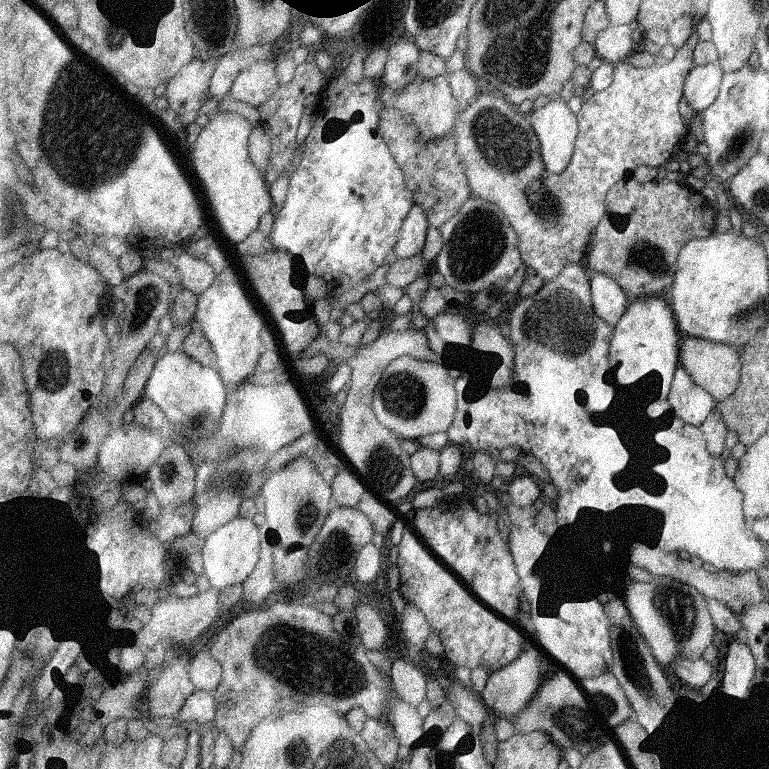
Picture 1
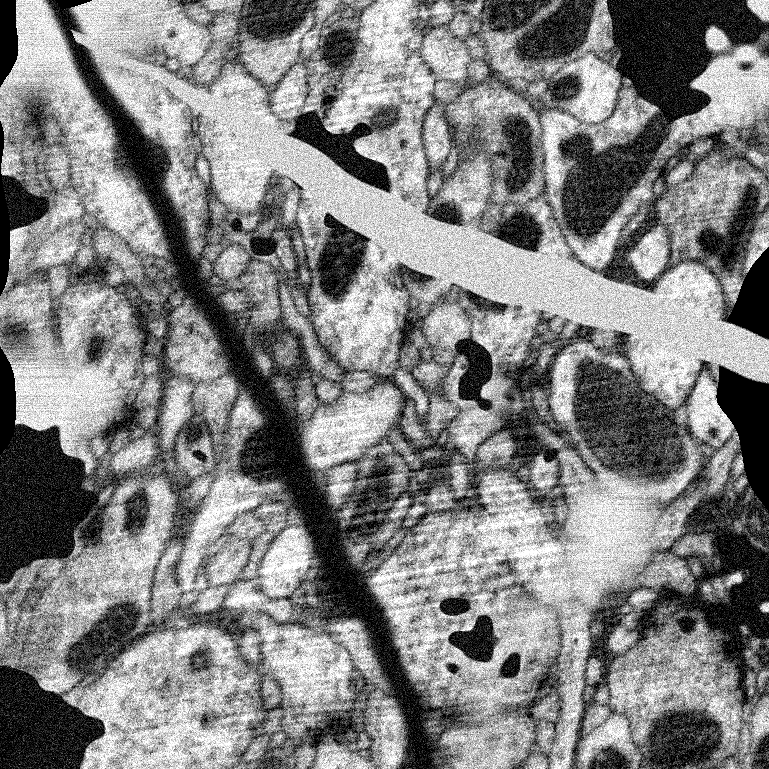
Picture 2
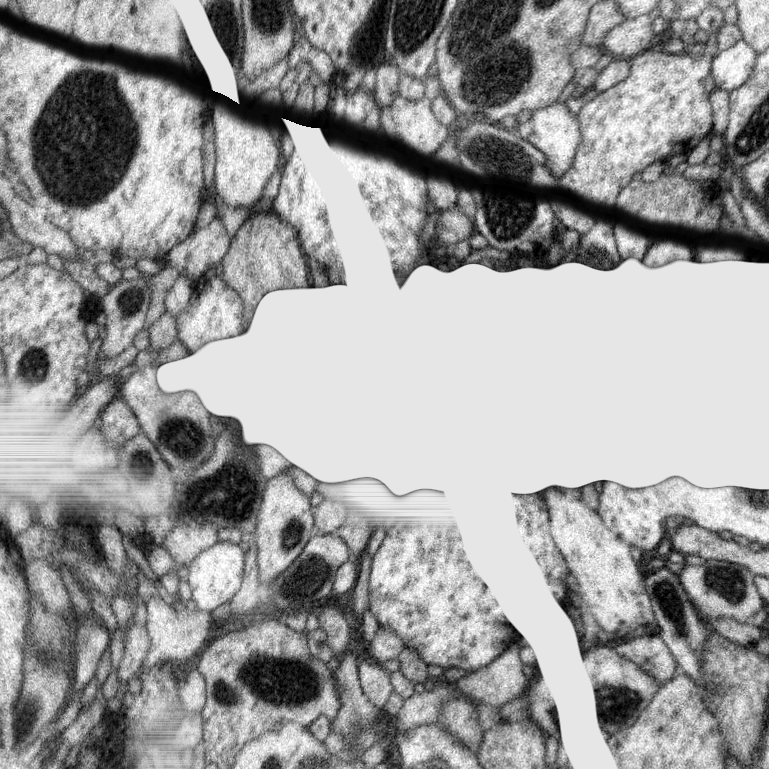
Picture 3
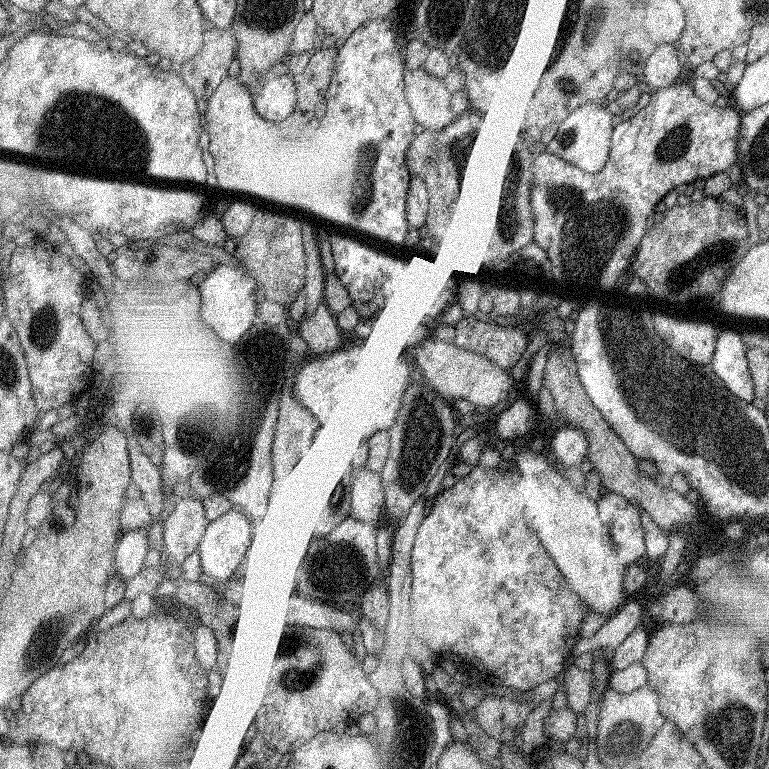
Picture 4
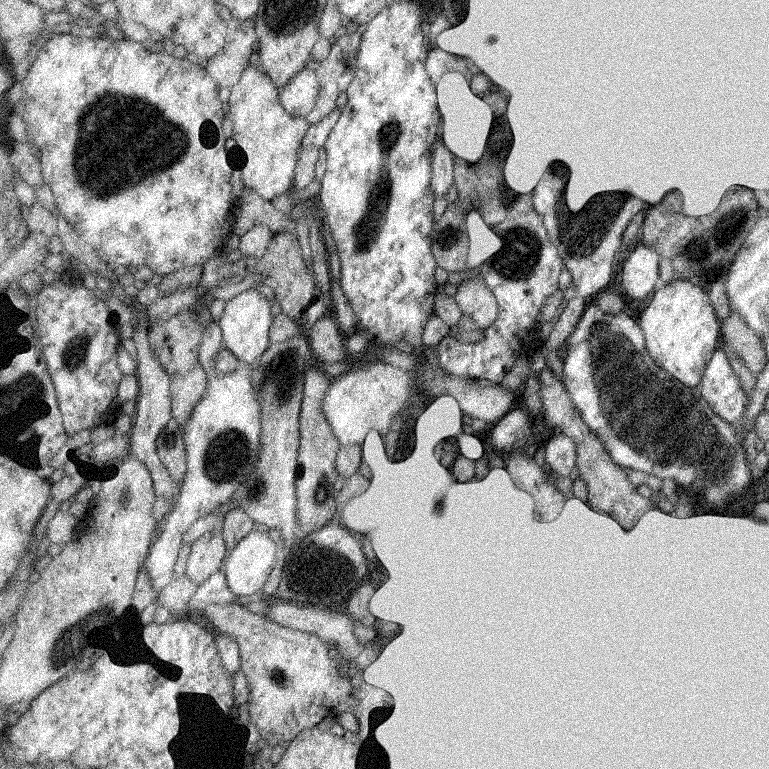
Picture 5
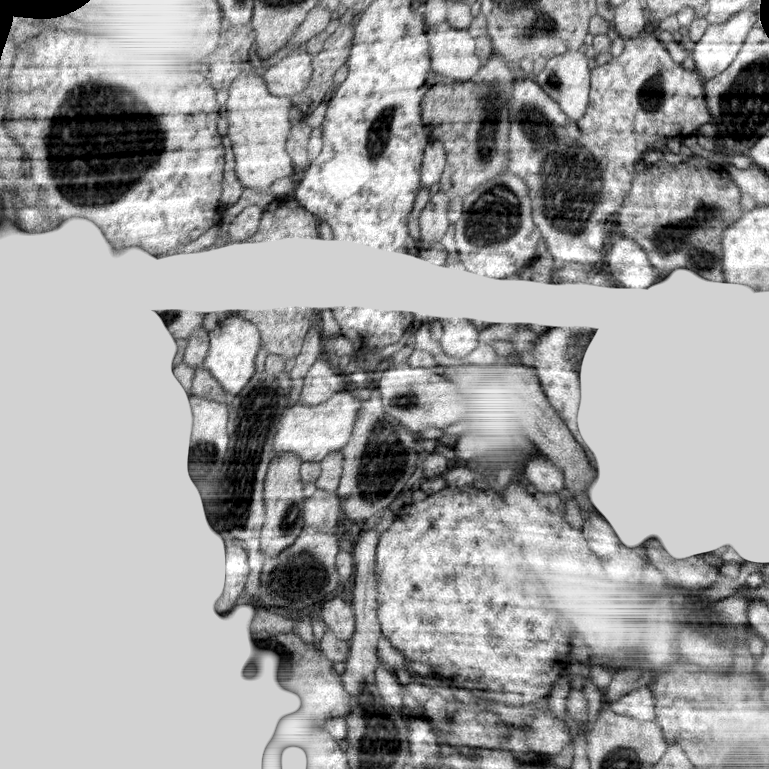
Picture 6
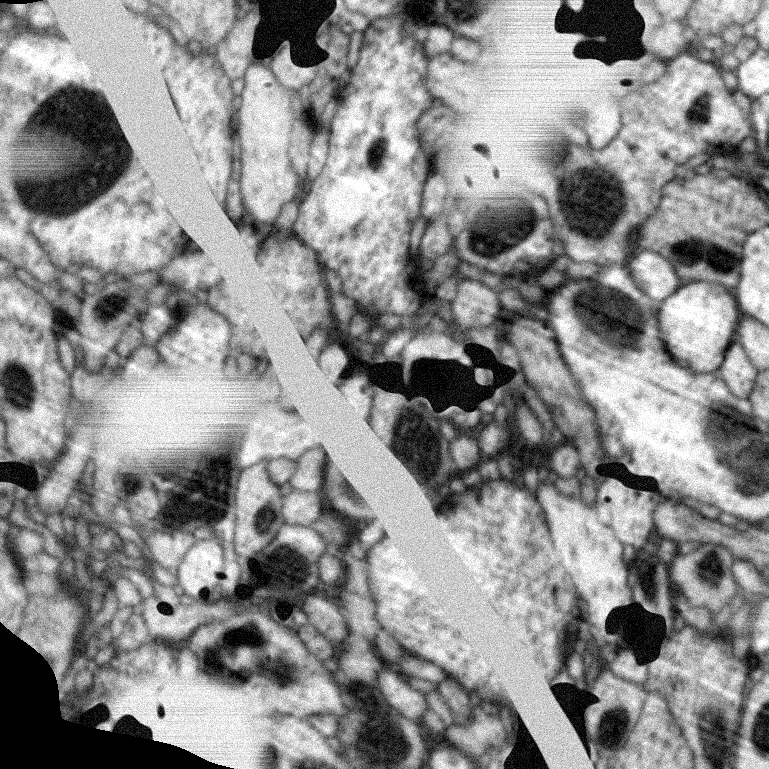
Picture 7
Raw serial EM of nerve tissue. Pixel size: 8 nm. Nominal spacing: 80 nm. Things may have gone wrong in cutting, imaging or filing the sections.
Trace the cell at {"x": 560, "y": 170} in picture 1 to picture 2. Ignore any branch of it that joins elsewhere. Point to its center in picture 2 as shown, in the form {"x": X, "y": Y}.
{"x": 588, "y": 88}

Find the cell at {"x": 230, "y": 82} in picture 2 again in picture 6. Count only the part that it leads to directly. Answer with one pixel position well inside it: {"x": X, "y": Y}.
{"x": 260, "y": 127}

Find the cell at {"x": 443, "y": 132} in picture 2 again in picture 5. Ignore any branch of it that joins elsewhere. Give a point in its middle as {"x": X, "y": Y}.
{"x": 443, "y": 162}

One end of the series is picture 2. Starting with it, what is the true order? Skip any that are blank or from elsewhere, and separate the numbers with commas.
2, 5, 4, 6, 7, 3, 1

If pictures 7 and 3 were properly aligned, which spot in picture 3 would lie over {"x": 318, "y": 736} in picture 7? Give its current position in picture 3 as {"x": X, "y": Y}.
{"x": 318, "y": 739}

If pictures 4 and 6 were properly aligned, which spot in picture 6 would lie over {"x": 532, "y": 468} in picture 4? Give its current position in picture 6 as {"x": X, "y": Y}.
{"x": 512, "y": 487}

